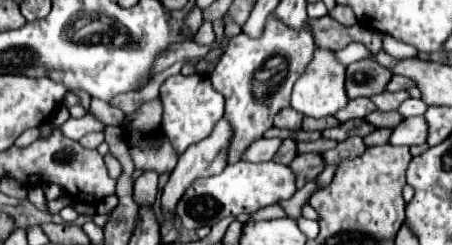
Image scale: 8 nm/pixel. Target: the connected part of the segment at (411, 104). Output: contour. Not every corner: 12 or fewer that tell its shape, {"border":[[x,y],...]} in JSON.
{"border":[[406,99],[398,113],[402,117],[422,115],[428,107],[422,99]]}

